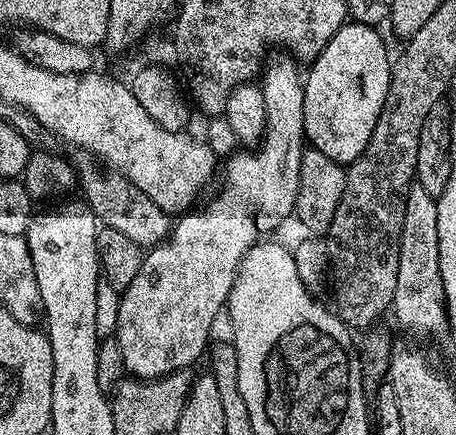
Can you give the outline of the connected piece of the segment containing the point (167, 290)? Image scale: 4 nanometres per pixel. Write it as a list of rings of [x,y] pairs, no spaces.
[[[282,57],[271,64],[266,63],[259,80],[267,110],[264,136],[252,150],[238,150],[224,161],[225,181],[222,182],[217,197],[210,204],[202,203],[178,215],[169,229],[169,235],[144,253],[139,274],[135,274],[135,282],[131,282],[131,286],[127,286],[127,290],[121,293],[115,338],[119,342],[119,350],[123,350],[125,371],[130,377],[155,380],[158,376],[174,372],[176,368],[196,365],[196,360],[200,356],[202,359],[210,347],[209,331],[212,330],[217,315],[220,312],[222,315],[223,309],[228,305],[231,286],[237,277],[237,267],[247,250],[258,243],[260,236],[257,235],[261,228],[257,225],[257,216],[294,215],[299,190],[299,162],[301,153],[307,147],[303,126],[305,85],[298,63]]]

